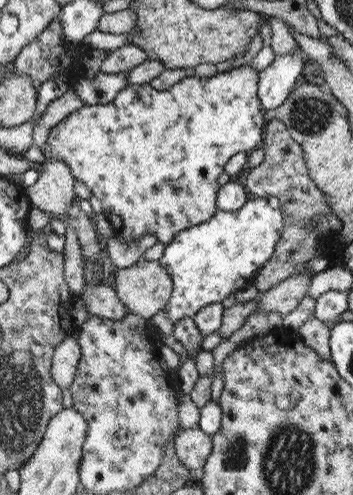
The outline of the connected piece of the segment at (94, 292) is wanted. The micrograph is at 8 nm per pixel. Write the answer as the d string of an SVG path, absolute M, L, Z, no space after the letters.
M93 286L93 288L85 288L81 292L81 300L87 306L87 312L93 314L95 318L103 318L103 320L113 320L119 322L125 316L129 316L131 312L127 310L127 306L117 298L115 290L111 290L109 286Z

